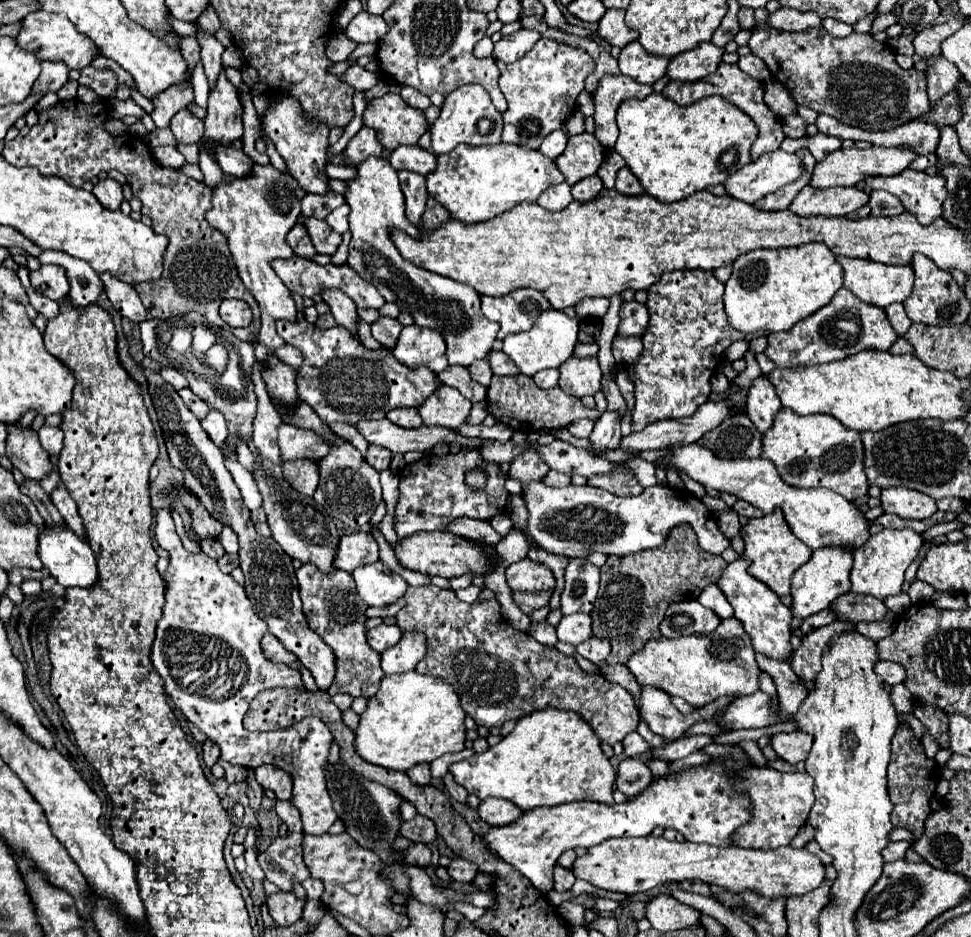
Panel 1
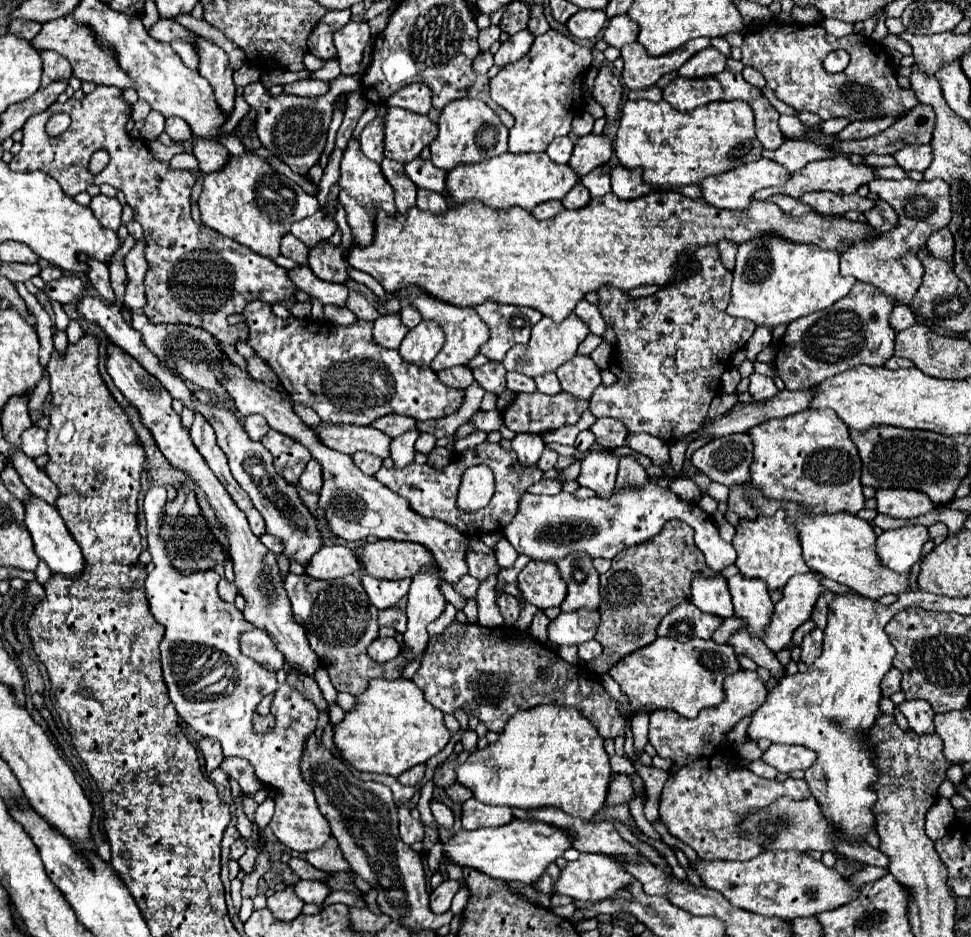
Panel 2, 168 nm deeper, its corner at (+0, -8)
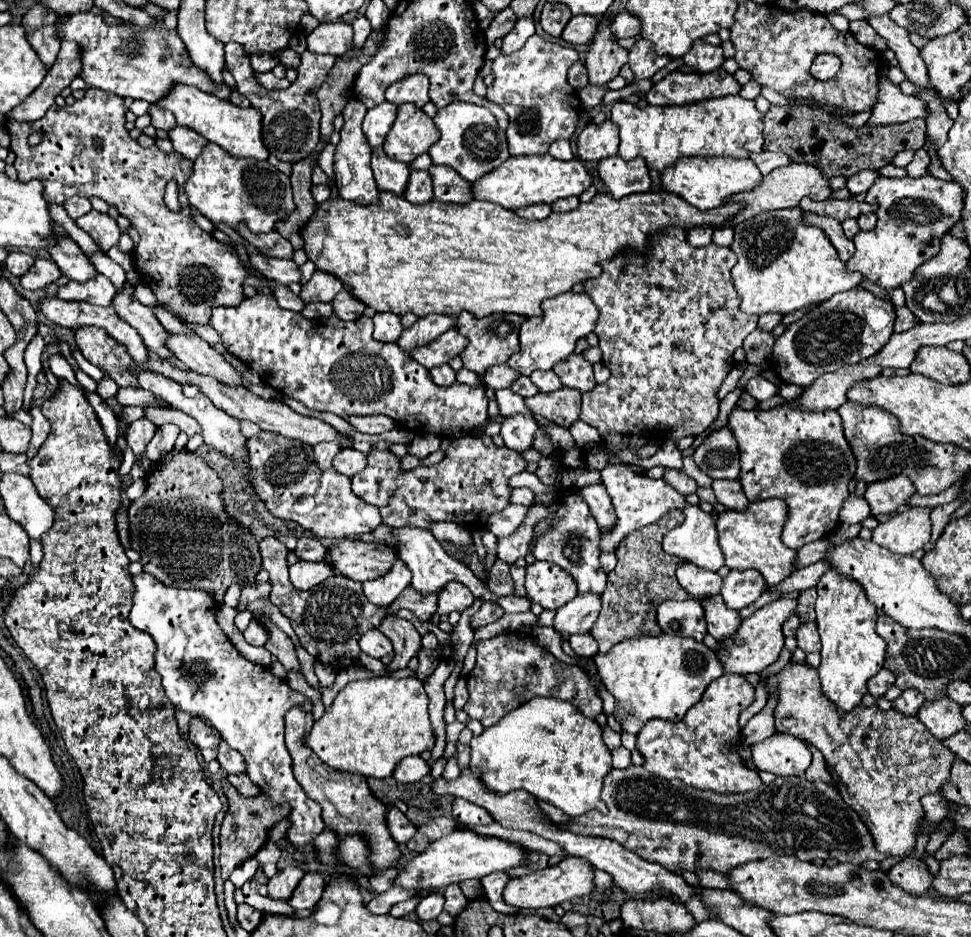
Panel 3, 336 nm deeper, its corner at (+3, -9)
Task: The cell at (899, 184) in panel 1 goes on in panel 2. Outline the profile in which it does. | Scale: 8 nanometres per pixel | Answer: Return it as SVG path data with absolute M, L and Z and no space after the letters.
M871 180L871 194L889 202L899 214L899 224L891 234L881 234L879 238L859 242L841 254L841 274L855 276L859 282L875 286L885 296L893 298L895 304L911 304L917 288L921 286L923 266L917 260L917 250L925 246L927 238L945 228L951 220L949 184L945 180Z

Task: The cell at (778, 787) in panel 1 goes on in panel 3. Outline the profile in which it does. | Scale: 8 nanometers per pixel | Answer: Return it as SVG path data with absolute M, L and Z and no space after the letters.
M722 675L706 689L702 701L694 705L684 721L672 723L664 719L648 721L636 735L636 749L644 757L644 767L658 777L682 779L686 785L710 789L718 793L744 793L762 787L756 771L746 769L738 755L740 725L738 715L754 701L752 685L738 675Z

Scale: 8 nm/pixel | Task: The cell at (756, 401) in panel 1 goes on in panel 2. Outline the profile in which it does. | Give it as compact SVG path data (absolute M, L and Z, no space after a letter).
M753 372L751 374L751 384L749 384L749 394L753 396L753 402L765 402L773 396L777 396L777 386L773 384L773 380L769 376L763 376L763 374L757 374Z

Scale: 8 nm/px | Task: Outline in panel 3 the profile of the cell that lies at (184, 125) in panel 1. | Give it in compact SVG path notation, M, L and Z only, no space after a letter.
M150 105L150 109L148 109L148 115L150 115L150 119L152 119L152 125L154 125L156 129L170 131L170 129L176 125L176 121L174 121L174 115L172 115L170 111L158 109L156 105Z

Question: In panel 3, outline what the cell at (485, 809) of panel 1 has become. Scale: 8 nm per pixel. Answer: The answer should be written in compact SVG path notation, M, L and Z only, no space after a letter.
M456 797L452 807L454 807L454 819L460 825L490 825L490 823L494 823L494 819L490 817L490 813L486 809L482 809L480 805L474 805L466 799Z

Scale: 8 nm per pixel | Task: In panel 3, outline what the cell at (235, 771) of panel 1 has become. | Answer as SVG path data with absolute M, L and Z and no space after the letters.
M222 779L222 791L228 797L228 805L230 805L226 811L224 823L222 823L222 831L220 831L220 865L222 865L222 879L226 881L238 865L242 865L246 859L252 859L264 847L264 843L268 841L270 827L274 823L278 823L280 819L286 819L286 813L290 811L290 807L288 805L274 805L266 797L266 793L260 793L258 797L246 799L230 785L228 779Z

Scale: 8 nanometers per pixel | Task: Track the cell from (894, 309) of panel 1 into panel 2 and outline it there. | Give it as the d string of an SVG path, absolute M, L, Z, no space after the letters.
M897 304L897 306L893 308L891 316L889 316L889 324L891 324L891 328L893 328L895 332L901 332L901 330L913 326L915 322L917 322L917 320L915 320L913 310L911 310L909 306L905 306L905 304Z

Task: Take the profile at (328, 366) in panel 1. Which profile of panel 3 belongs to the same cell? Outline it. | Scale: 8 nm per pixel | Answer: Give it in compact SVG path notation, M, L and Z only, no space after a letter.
M254 295L238 303L236 307L216 307L210 315L210 325L222 339L222 345L254 369L264 383L276 391L302 401L308 409L330 411L340 417L350 415L388 415L402 429L416 435L438 437L466 437L488 421L488 397L486 387L470 387L454 383L450 387L438 387L428 369L416 363L410 355L402 353L398 343L380 343L372 339L372 319L360 317L358 321L342 321L338 317L306 319L300 313L282 309L272 295Z

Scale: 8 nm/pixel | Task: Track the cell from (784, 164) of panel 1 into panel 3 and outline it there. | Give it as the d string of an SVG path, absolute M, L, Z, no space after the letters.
M684 157L660 173L662 191L682 197L700 211L714 209L722 205L724 197L734 193L744 193L746 189L756 187L760 181L762 181L762 173L756 169L756 165L750 159L728 159L728 157L704 157L704 159Z

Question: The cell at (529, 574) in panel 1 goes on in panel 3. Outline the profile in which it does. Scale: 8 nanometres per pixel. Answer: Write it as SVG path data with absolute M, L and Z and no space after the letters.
M536 561L526 569L528 599L544 609L560 609L578 595L576 581L554 563Z

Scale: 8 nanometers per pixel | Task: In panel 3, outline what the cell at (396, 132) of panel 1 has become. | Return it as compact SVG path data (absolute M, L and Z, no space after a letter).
M404 103L398 107L398 117L382 147L390 159L410 165L418 155L426 153L438 137L440 131L434 121L416 105Z

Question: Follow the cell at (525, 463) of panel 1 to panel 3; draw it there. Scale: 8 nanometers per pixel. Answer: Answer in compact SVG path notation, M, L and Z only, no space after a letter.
M510 415L502 423L500 435L504 437L504 443L508 449L514 451L526 451L532 447L534 441L534 431L536 431L536 421L530 415Z

